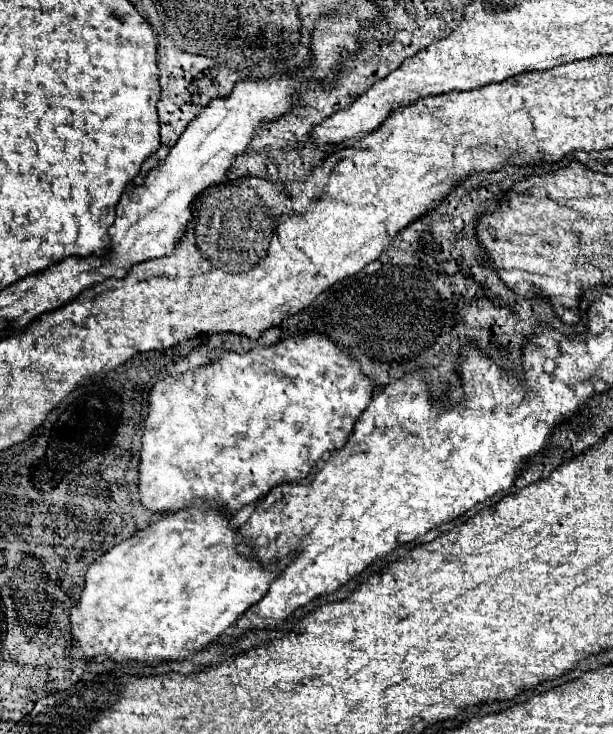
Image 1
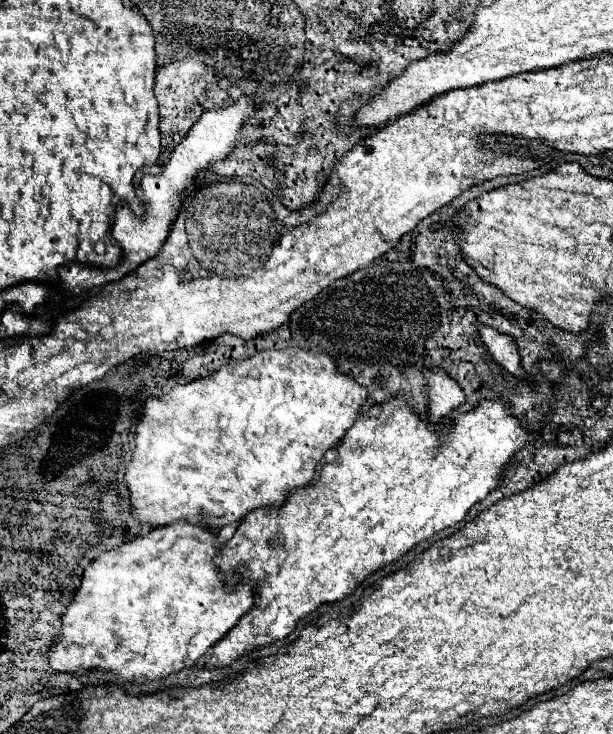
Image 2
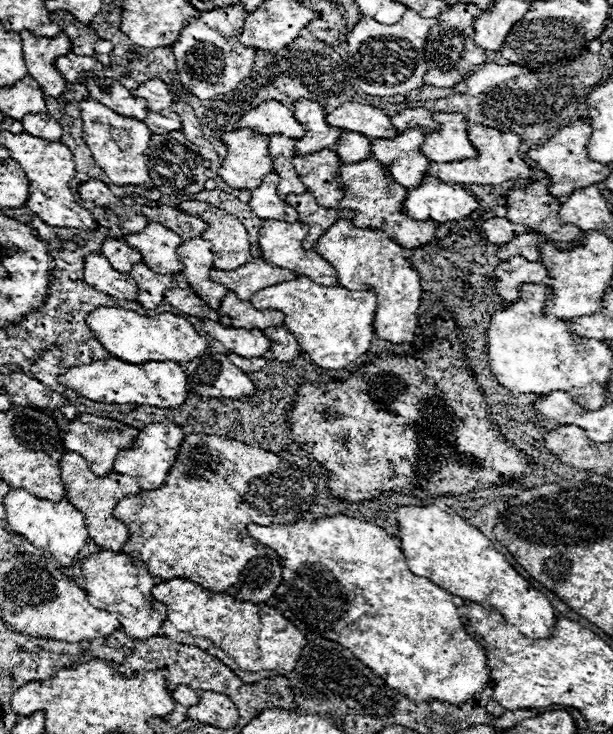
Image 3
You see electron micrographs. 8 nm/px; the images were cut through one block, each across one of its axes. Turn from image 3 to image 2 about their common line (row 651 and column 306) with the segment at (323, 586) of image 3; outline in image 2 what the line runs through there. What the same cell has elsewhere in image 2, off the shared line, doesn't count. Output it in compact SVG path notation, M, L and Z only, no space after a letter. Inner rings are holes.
M290 348L290 350L260 350L252 358L230 360L228 364L220 366L216 372L212 372L206 378L196 378L196 380L188 380L186 384L176 384L166 396L148 398L144 406L144 416L136 428L136 450L126 470L126 484L130 490L130 502L134 508L132 514L140 522L150 522L154 526L164 526L168 522L186 518L190 522L200 522L210 528L222 528L234 520L244 518L250 510L256 510L260 506L282 504L286 498L286 492L292 492L292 488L300 488L312 480L324 452L334 448L356 422L358 412L366 402L366 396L368 396L368 390L362 384L358 384L350 374L338 372L336 360L326 350Z

